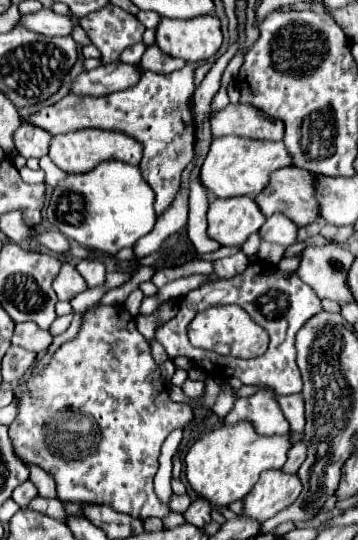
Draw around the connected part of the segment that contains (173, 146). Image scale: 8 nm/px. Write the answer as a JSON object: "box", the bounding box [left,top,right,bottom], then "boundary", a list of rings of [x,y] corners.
{"box":[29,64,195,216],"boundary":[[[185,64],[181,70],[171,74],[145,72],[141,82],[129,90],[113,92],[109,96],[75,96],[69,94],[53,106],[43,108],[35,116],[29,118],[31,124],[51,132],[51,134],[67,134],[85,128],[101,128],[123,132],[137,142],[143,144],[143,160],[139,164],[145,182],[155,192],[155,210],[157,216],[163,214],[173,202],[181,172],[193,158],[195,144],[195,122],[191,116],[191,94],[195,90],[195,68]]]}

